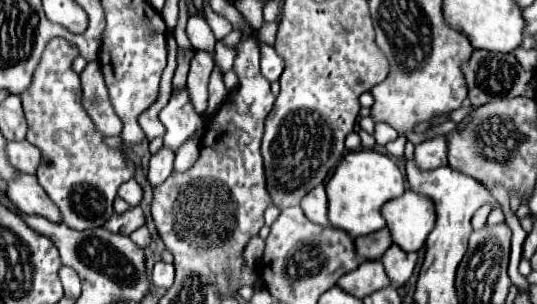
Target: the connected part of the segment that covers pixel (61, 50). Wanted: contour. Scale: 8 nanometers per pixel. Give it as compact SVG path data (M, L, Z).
M63 39L49 41L49 45L43 53L43 59L39 63L39 69L35 71L33 83L21 95L21 101L23 101L25 119L29 125L27 141L33 143L41 151L37 179L39 179L41 187L45 189L45 193L49 195L49 199L55 201L55 205L59 207L61 221L75 231L85 231L85 229L101 227L113 215L113 199L117 195L119 185L133 177L133 165L127 163L127 159L119 151L113 151L111 147L107 147L103 143L103 135L95 133L91 119L87 117L87 113L83 113L79 75L71 69L71 61L77 55L79 53L71 43L67 43Z

